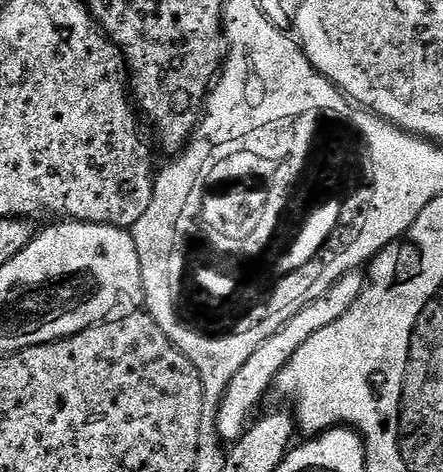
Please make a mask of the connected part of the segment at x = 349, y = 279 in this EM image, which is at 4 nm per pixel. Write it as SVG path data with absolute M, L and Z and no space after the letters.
M361 270L350 271L344 277L340 277L340 281L336 281L330 286L328 293L324 293L322 296L316 297L316 301L304 305L280 330L272 333L272 337L268 337L268 341L264 341L264 345L260 345L260 349L256 349L256 353L252 353L252 357L248 357L248 361L244 361L244 369L240 369L240 373L236 373L236 377L232 377L222 401L218 405L219 437L223 441L233 445L242 438L242 434L246 432L247 426L255 414L253 411L258 402L269 391L272 391L279 373L284 369L284 365L288 365L292 353L296 353L296 349L300 349L300 345L304 345L304 341L308 341L308 337L312 337L312 333L320 333L320 329L332 325L332 321L340 321L340 317L344 317L344 313L348 313L348 309L352 309L352 305L356 303L356 297L360 297L363 286L364 275Z

